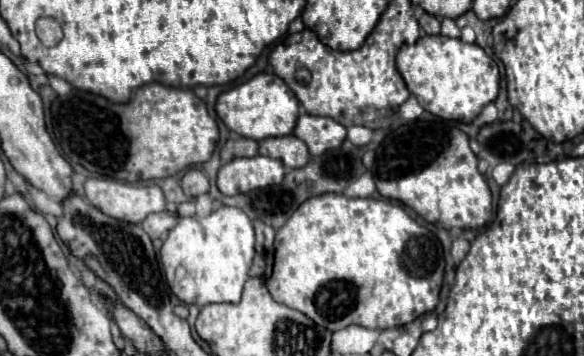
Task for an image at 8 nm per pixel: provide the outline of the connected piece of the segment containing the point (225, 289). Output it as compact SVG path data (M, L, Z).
M222 205L206 217L182 217L160 253L168 285L186 305L238 303L254 257L254 227L242 209Z

